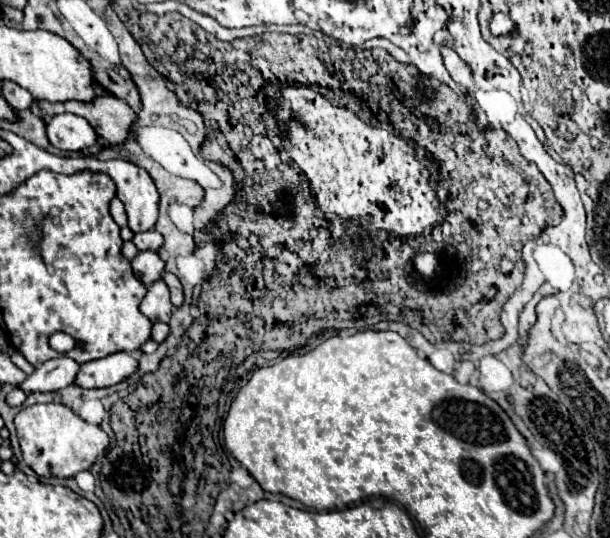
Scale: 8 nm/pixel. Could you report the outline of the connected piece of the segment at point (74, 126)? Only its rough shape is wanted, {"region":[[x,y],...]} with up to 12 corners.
{"region":[[56,114],[48,138],[60,150],[96,144],[96,130],[76,114]]}

